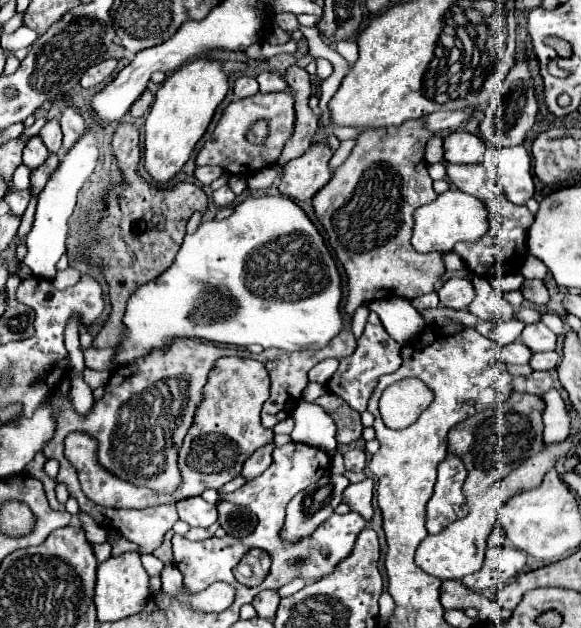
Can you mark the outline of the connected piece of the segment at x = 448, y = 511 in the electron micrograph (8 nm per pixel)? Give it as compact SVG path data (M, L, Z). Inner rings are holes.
M448 454L438 464L438 480L434 486L434 496L426 506L428 534L438 534L446 526L468 514L470 506L464 494L466 476L468 472L456 454Z

